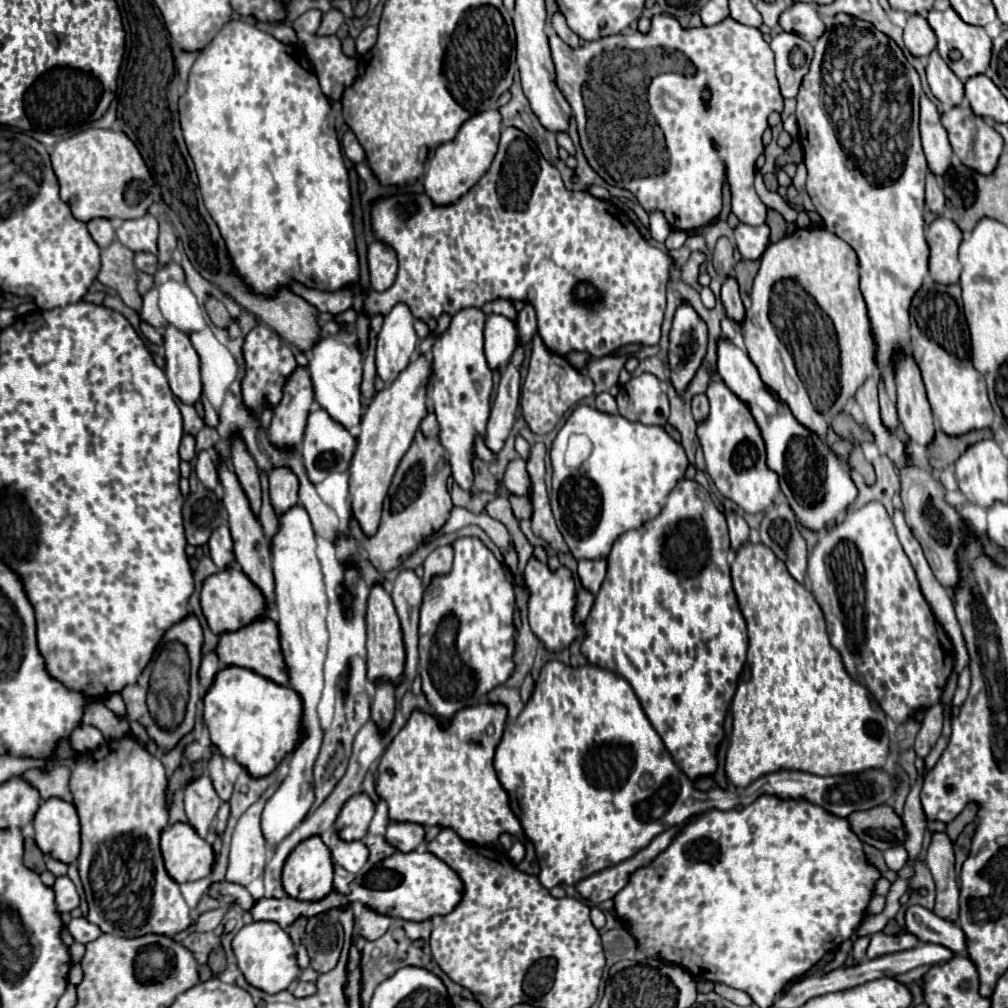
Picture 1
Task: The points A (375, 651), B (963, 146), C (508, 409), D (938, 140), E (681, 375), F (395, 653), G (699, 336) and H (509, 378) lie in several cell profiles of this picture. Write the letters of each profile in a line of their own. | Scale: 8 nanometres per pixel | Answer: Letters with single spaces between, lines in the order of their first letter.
A F
B
C H
D
E G

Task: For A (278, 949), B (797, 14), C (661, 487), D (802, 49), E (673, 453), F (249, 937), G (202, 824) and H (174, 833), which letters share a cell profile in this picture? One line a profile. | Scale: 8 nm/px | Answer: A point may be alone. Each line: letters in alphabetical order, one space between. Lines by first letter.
A F
B
C E
D
G
H

